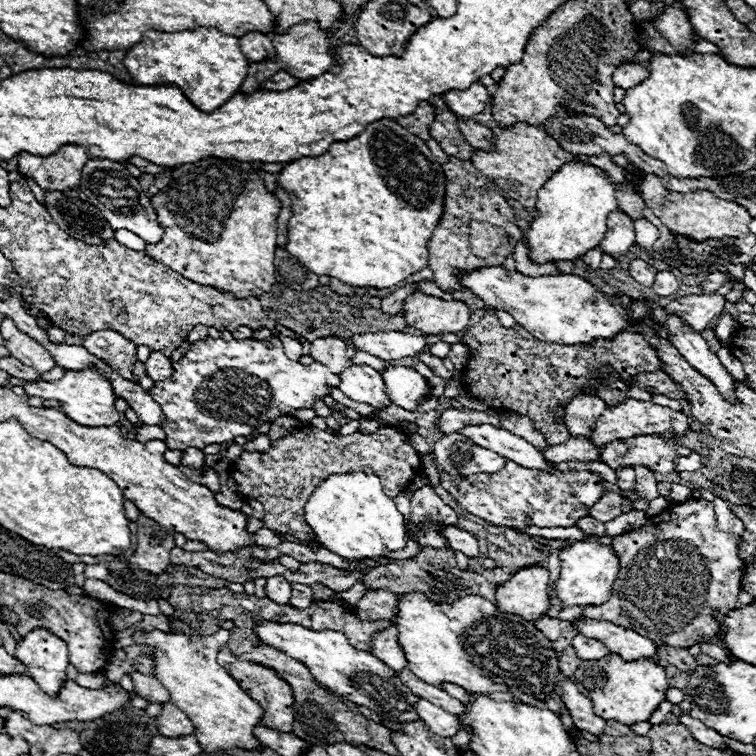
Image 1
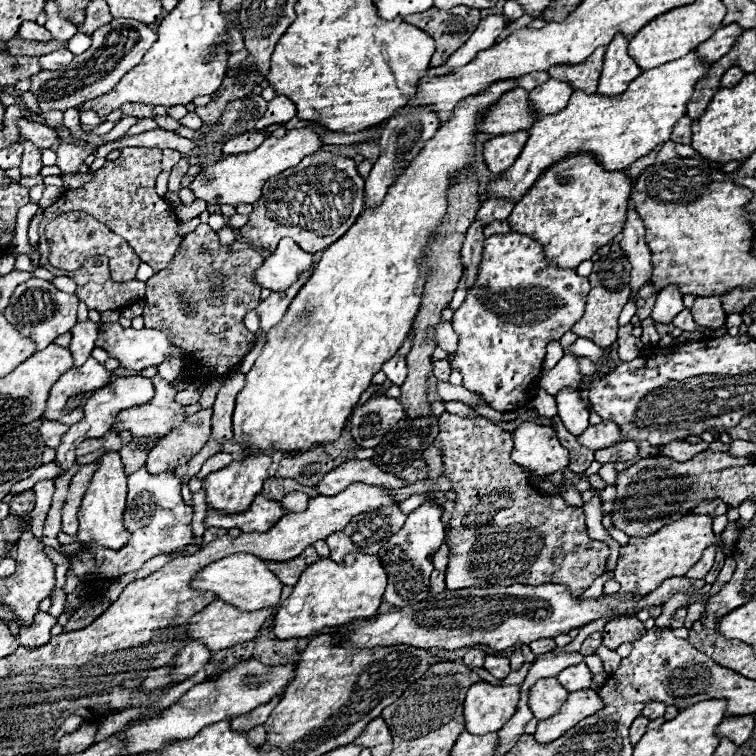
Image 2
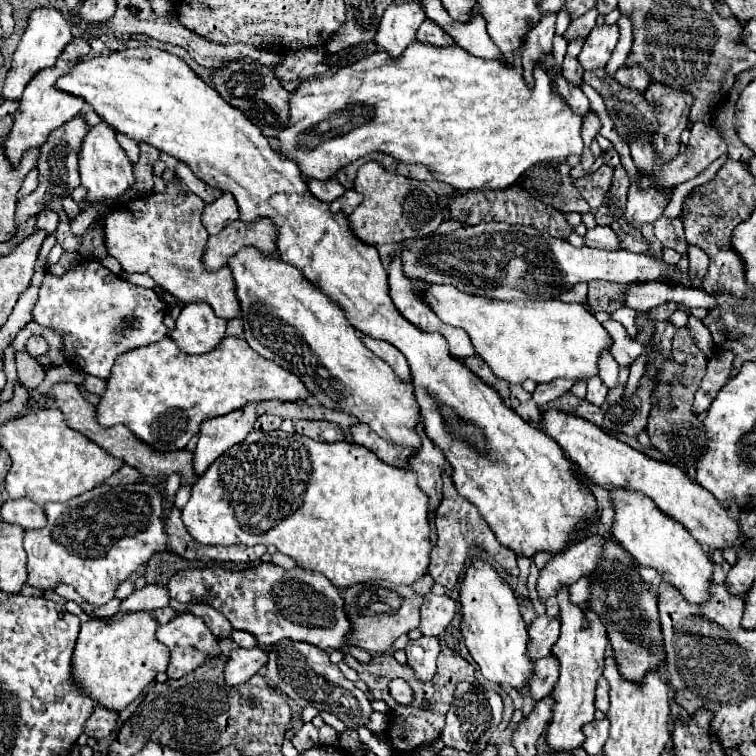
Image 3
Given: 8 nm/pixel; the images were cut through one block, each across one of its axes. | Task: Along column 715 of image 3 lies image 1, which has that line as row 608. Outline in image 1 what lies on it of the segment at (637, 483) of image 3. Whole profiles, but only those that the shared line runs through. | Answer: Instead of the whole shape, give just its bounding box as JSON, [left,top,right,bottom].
[496,568,550,622]

